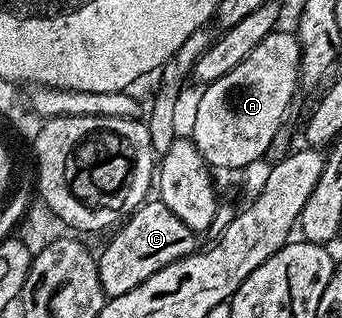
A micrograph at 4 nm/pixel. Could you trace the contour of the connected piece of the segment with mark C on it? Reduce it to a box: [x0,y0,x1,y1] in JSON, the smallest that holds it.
[97,199,195,298]

